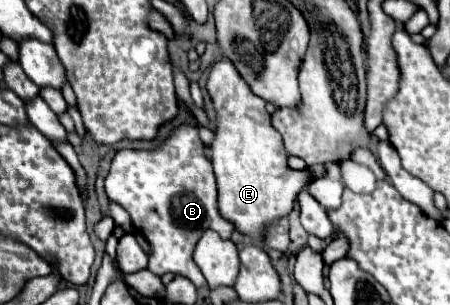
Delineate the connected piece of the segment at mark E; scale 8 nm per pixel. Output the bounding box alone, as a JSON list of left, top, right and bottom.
[207,59,325,243]

